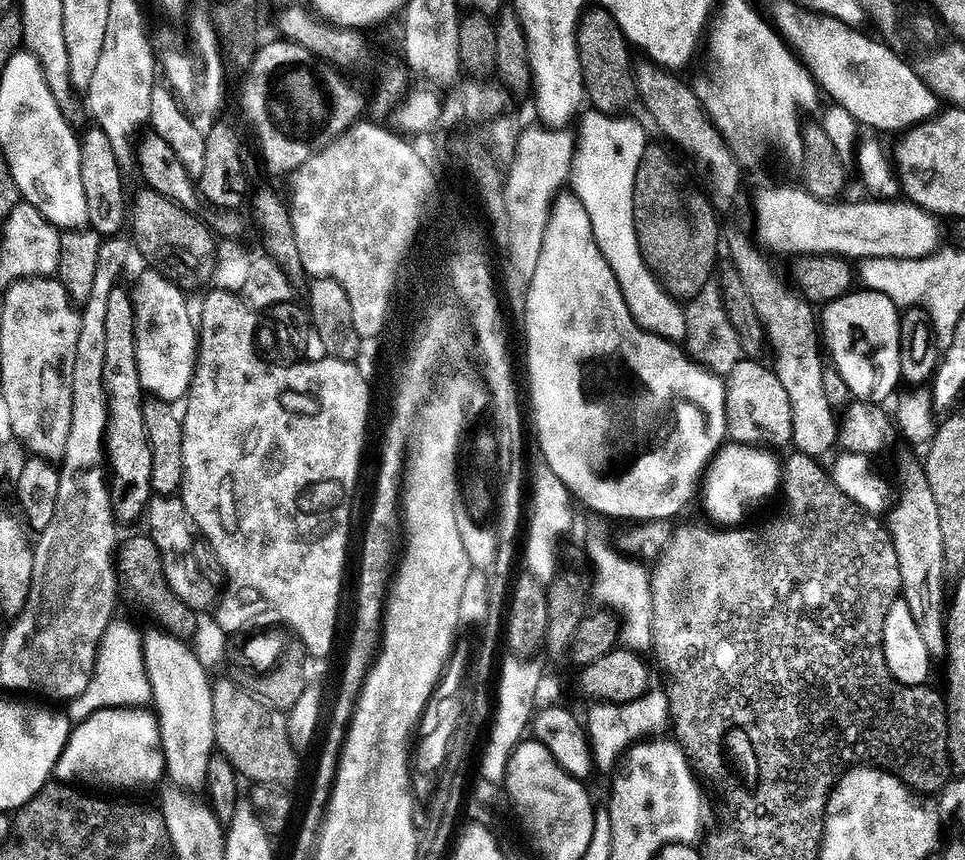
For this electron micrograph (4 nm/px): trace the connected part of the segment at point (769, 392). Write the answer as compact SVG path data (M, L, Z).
M741 358L726 373L724 386L728 436L733 441L740 444L771 446L773 449L789 447L792 444L794 414L790 398L787 397L778 374L769 365L767 368L756 360Z

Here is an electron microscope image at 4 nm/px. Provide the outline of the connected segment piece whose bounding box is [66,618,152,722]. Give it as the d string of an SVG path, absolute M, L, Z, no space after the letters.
M114 618L102 634L96 665L86 690L67 705L66 715L73 722L85 720L103 708L138 708L147 705L152 697L143 660L143 635L130 621L120 619Z

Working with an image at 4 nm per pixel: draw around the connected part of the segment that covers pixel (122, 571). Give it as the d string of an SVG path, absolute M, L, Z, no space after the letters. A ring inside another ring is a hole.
M143 535L132 536L125 544L123 541L119 545L114 556L119 579L122 581L123 587L125 584L140 599L141 606L157 620L155 623L161 629L180 640L191 641L198 623L197 613L193 612L190 606L186 606L182 602L182 598L178 598L178 594L174 594L174 590L170 590L160 551L151 535Z

